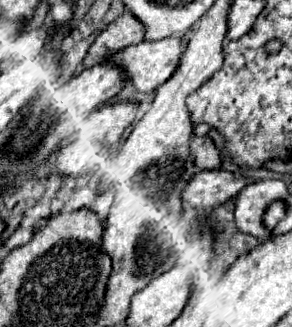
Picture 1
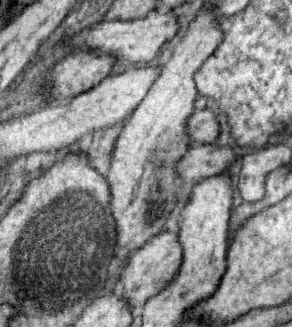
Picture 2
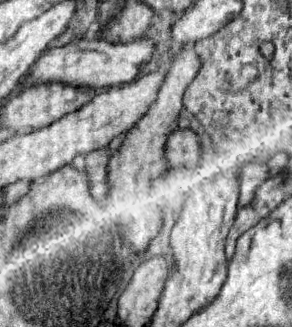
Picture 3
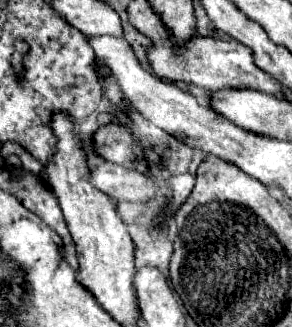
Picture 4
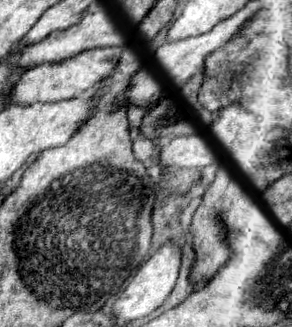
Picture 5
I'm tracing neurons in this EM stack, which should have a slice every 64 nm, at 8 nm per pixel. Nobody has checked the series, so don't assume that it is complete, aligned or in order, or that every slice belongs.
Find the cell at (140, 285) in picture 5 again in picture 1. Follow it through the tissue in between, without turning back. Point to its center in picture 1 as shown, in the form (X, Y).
(161, 303)

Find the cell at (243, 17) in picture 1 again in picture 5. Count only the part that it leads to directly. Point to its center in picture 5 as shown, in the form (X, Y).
(205, 11)

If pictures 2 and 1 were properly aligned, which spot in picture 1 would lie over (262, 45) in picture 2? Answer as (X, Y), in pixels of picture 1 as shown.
(257, 73)

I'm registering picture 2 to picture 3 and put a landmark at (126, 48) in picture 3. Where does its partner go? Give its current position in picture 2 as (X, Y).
(141, 27)

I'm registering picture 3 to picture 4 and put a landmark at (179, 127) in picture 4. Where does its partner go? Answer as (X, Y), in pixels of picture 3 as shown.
(106, 130)

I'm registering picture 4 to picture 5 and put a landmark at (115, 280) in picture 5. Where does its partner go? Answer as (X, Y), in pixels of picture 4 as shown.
(196, 311)

